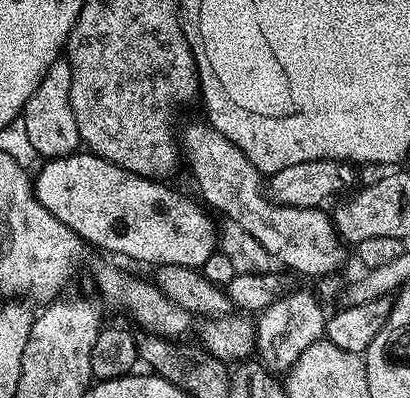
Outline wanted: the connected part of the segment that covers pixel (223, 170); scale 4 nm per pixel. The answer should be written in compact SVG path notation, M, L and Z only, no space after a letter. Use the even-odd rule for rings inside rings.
M210 125L204 126L203 128L191 126L185 134L186 140L191 142L185 154L186 157L188 154L189 157L196 158L193 162L197 170L195 182L203 193L202 201L209 202L217 209L230 214L233 217L230 219L236 220L240 229L249 232L249 236L253 236L253 240L257 240L261 248L268 250L276 263L284 262L285 265L301 274L312 274L315 280L334 275L336 273L334 270L341 269L343 261L347 258L347 250L343 247L346 245L344 239L340 238L338 230L335 229L334 221L324 211L325 209L284 206L272 200L265 193L264 183L263 186L259 183L261 171L222 132Z

